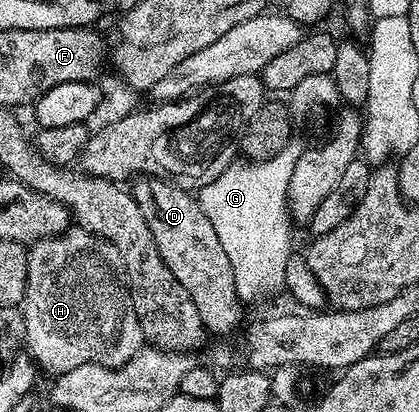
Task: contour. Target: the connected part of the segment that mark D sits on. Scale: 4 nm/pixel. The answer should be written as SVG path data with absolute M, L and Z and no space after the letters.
M140 177L131 184L130 190L134 201L138 201L138 209L142 209L142 217L146 217L146 225L150 225L150 237L154 237L154 245L158 245L158 253L162 253L162 261L166 261L166 269L178 277L182 289L190 293L190 301L198 309L198 317L202 317L202 325L209 336L228 335L240 327L244 319L245 304L238 297L238 289L234 285L234 269L230 269L230 257L226 257L226 249L222 249L222 241L218 241L218 233L214 233L214 225L210 225L210 217L200 207L199 198L191 191L176 187L166 179Z

